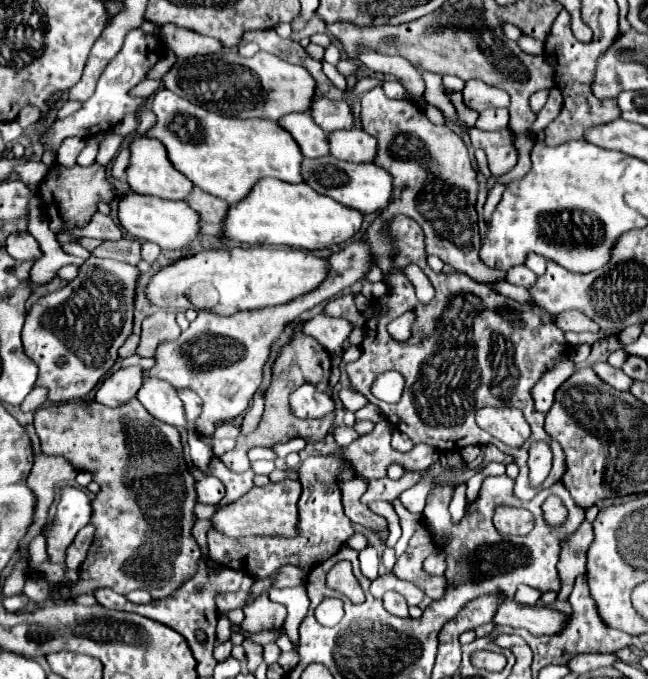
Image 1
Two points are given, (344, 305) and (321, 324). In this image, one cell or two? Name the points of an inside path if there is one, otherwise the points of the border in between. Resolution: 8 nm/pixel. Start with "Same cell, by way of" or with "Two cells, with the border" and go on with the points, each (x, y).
Two cells, with the border (323, 312), (328, 317), (345, 319), (348, 323), (352, 324), (353, 330), (349, 340)

